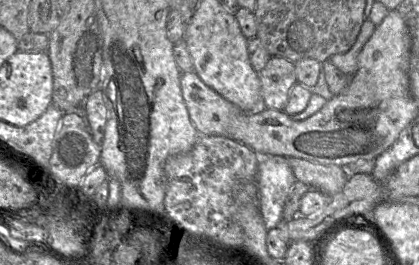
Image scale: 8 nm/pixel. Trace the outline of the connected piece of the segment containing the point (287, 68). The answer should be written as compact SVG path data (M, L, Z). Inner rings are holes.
M273 56L258 73L263 107L284 110L290 91L297 83L294 65L286 58Z

